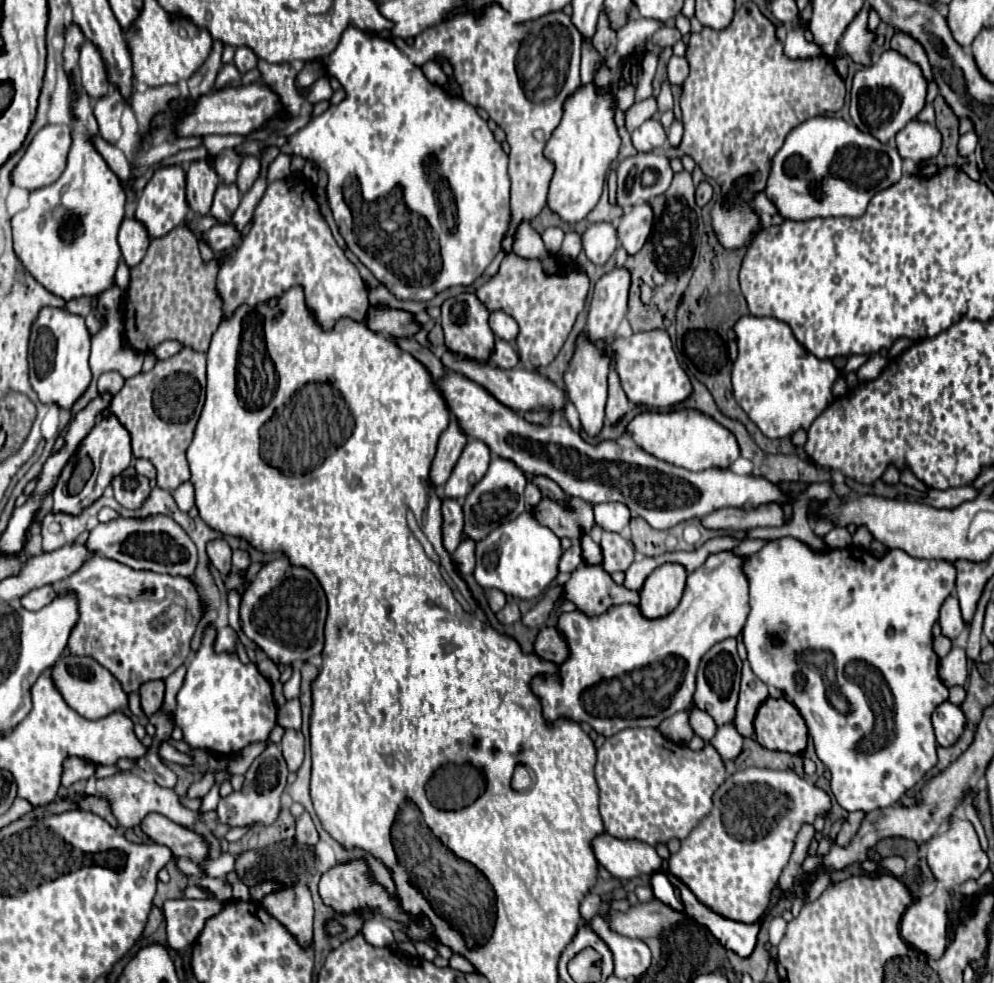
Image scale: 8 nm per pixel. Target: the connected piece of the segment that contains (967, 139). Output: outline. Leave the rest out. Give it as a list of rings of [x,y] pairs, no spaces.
[[[968,131],[968,133],[962,135],[960,141],[958,141],[958,155],[970,157],[970,155],[974,153],[974,147],[976,147],[976,133],[974,133],[974,131]]]

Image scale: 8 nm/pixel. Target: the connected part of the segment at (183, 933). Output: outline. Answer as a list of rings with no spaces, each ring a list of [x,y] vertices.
[[[172,899],[164,903],[164,915],[168,923],[168,945],[176,951],[184,951],[196,941],[206,921],[218,915],[224,907],[220,899]]]

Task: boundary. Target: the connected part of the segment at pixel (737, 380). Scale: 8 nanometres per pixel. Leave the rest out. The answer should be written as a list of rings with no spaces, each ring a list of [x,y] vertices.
[[[746,315],[734,325],[736,343],[738,343],[738,359],[732,365],[732,391],[738,405],[750,417],[752,423],[770,439],[790,437],[798,429],[808,429],[812,421],[830,405],[832,401],[832,385],[838,377],[838,369],[830,359],[818,359],[808,353],[792,335],[790,327],[784,321],[774,317],[752,317]]]

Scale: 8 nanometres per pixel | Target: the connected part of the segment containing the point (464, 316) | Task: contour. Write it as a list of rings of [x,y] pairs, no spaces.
[[[462,293],[460,301],[448,299],[442,305],[442,329],[444,329],[444,345],[448,351],[462,355],[466,359],[486,363],[494,353],[494,333],[488,327],[488,309],[478,301],[472,293]]]

